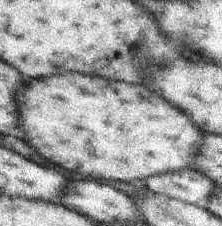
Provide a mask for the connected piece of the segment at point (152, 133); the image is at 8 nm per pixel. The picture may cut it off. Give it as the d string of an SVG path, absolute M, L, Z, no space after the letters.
M61 74L29 80L17 94L25 140L53 164L94 180L135 182L192 165L202 133L187 115L145 86Z

